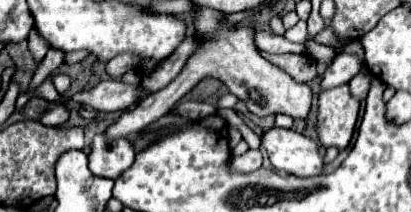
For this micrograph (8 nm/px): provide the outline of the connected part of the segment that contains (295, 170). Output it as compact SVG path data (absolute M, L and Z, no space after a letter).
M270 127L260 137L274 169L296 177L312 177L322 173L324 163L316 141L284 127Z

